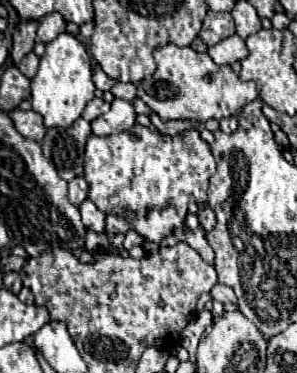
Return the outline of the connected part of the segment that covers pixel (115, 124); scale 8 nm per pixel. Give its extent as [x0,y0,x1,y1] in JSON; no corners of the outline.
[91,99,137,137]

